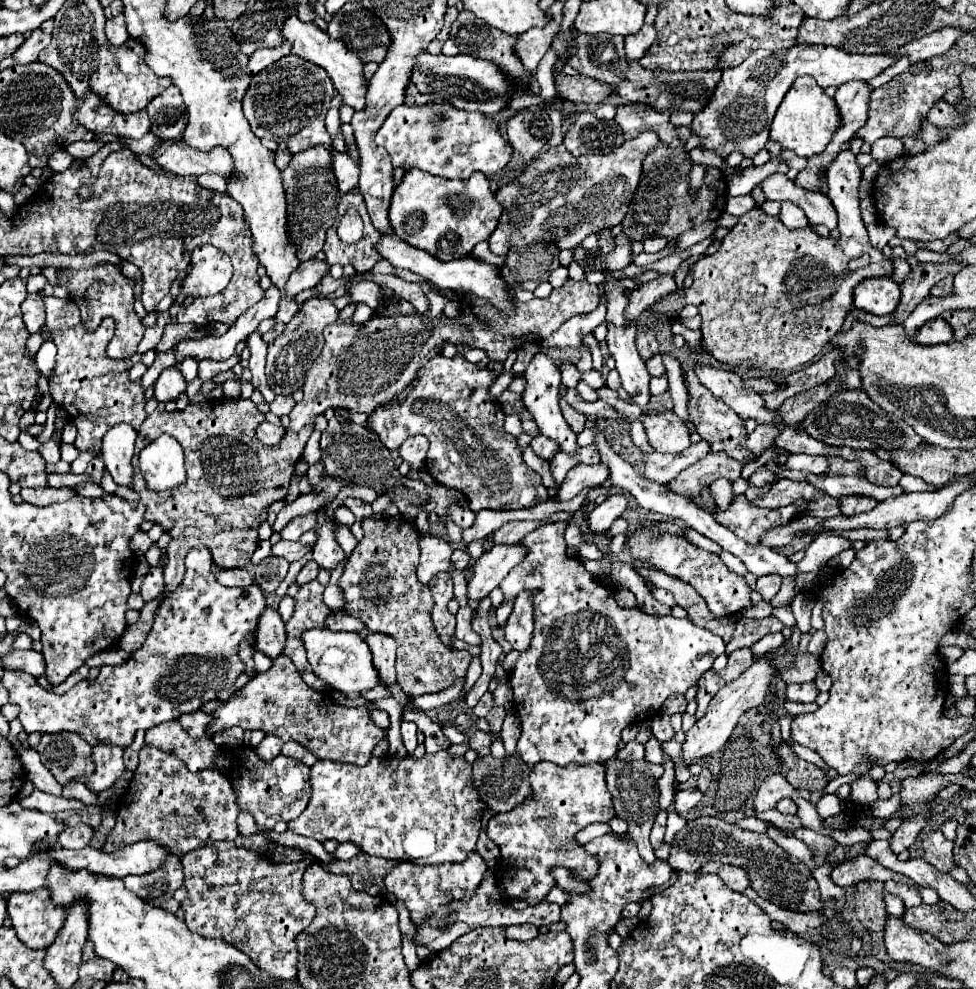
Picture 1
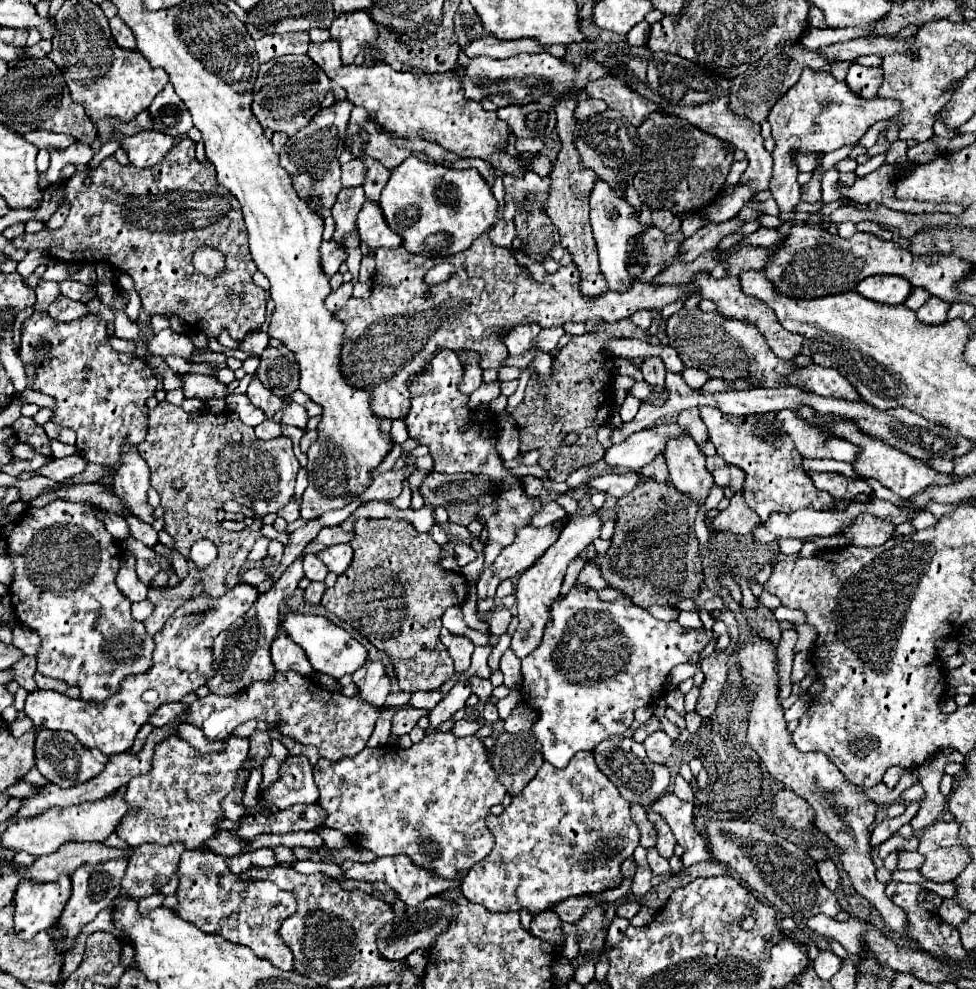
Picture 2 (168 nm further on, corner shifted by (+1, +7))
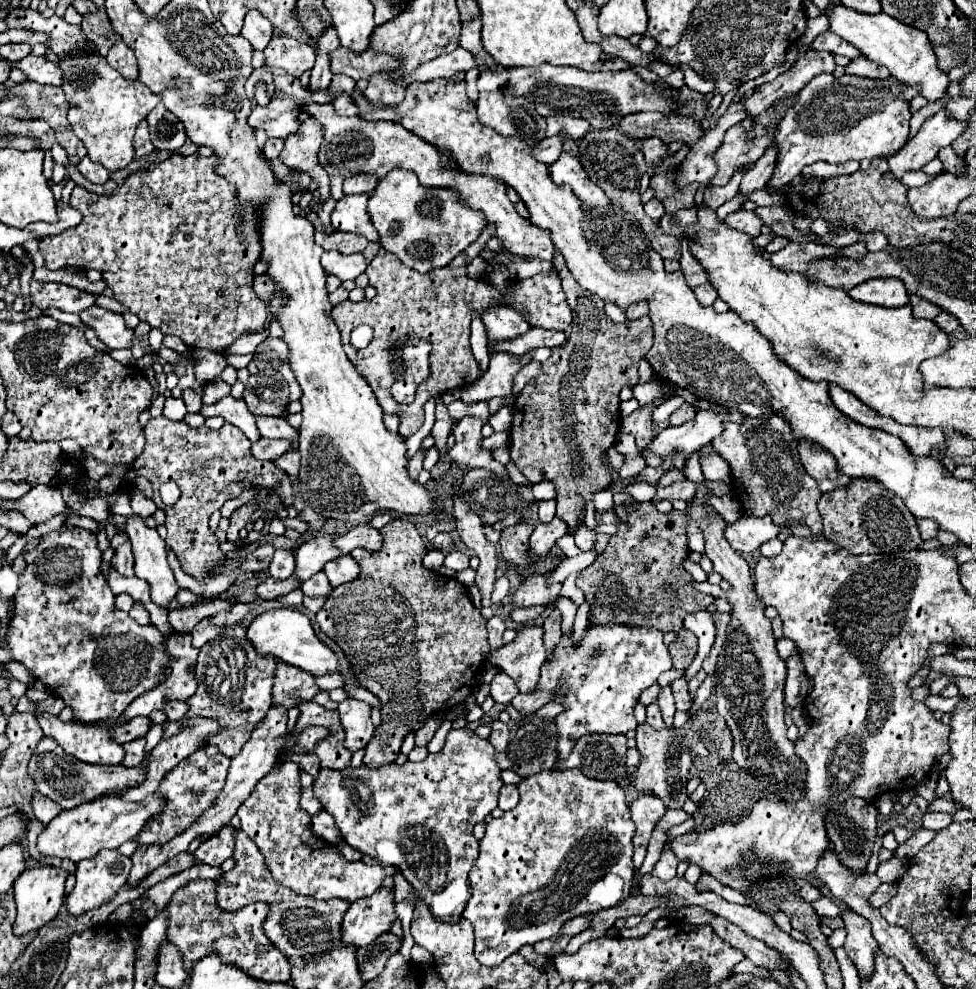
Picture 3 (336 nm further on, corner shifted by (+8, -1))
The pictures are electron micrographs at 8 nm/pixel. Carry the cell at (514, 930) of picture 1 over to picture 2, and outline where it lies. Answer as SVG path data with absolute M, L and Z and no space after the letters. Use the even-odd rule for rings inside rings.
M542 912L532 918L530 924L530 934L544 938L548 942L554 942L556 938L564 938L564 932L560 928L560 918L552 912Z

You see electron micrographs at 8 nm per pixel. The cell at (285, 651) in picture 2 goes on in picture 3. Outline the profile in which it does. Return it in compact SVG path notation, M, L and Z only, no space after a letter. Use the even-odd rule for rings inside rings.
M283 662L277 666L275 686L273 686L273 702L285 708L293 708L297 704L313 700L313 696L321 692L311 674L305 670L297 670L295 666L285 666Z

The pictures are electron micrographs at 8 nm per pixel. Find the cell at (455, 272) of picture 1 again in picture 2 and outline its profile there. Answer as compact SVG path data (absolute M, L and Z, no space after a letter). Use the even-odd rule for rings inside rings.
M366 200L356 222L358 222L360 240L370 250L400 248L402 246L402 238L396 236L396 232L390 230L390 226L386 224L386 218L384 218L384 214L382 214L382 210L376 202Z

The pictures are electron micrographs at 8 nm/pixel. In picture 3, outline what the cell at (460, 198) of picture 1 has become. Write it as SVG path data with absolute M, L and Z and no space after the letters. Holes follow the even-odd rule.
M393 170L379 180L369 198L367 212L379 234L381 246L387 252L397 254L405 266L423 274L447 266L457 254L465 252L465 248L473 244L485 228L485 218L459 204L453 190L425 188L419 184L417 176L407 170Z

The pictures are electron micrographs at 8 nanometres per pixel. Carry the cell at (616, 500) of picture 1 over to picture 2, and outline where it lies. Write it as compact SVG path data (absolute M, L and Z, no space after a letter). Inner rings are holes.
M592 512L588 516L572 516L568 520L568 524L564 526L560 538L546 550L546 554L540 560L536 560L526 572L520 574L520 580L516 584L516 606L518 606L520 624L512 636L512 644L510 644L510 648L514 650L514 654L518 658L528 656L532 650L536 650L540 646L540 638L542 638L544 626L548 622L548 606L560 594L560 586L562 586L566 568L576 556L580 556L580 552L586 546L590 546L600 536L600 526L602 526L602 520L600 520L598 512Z

